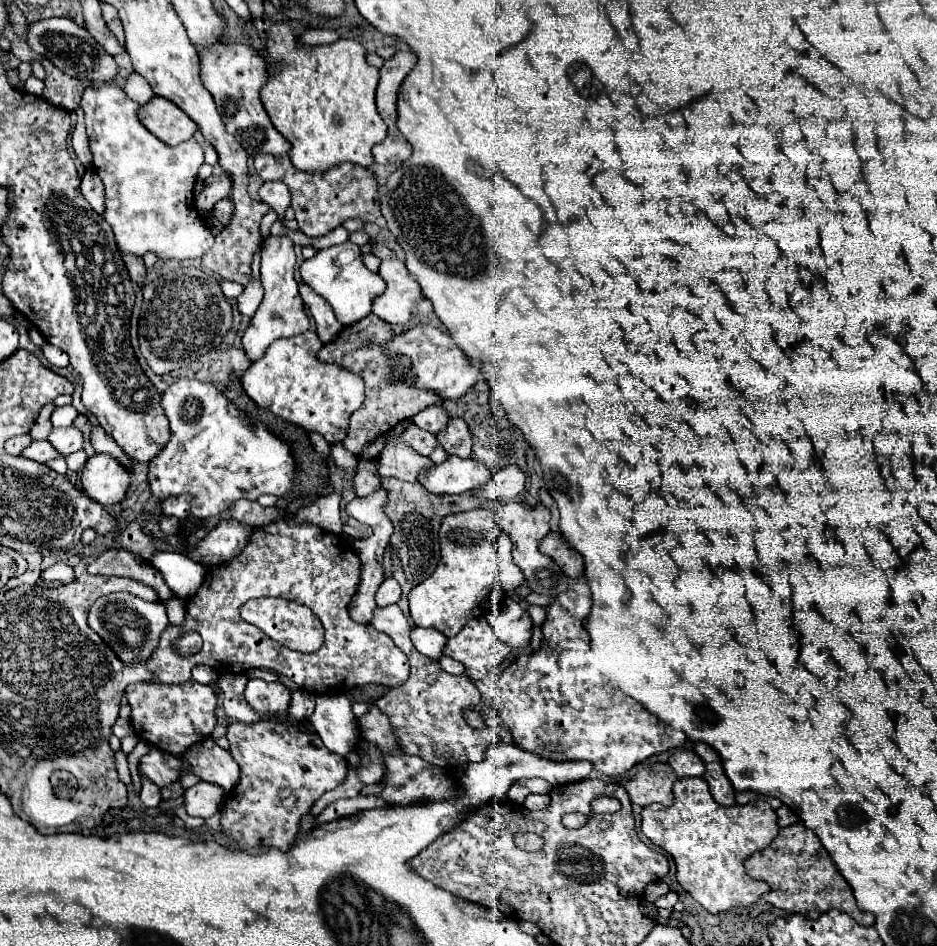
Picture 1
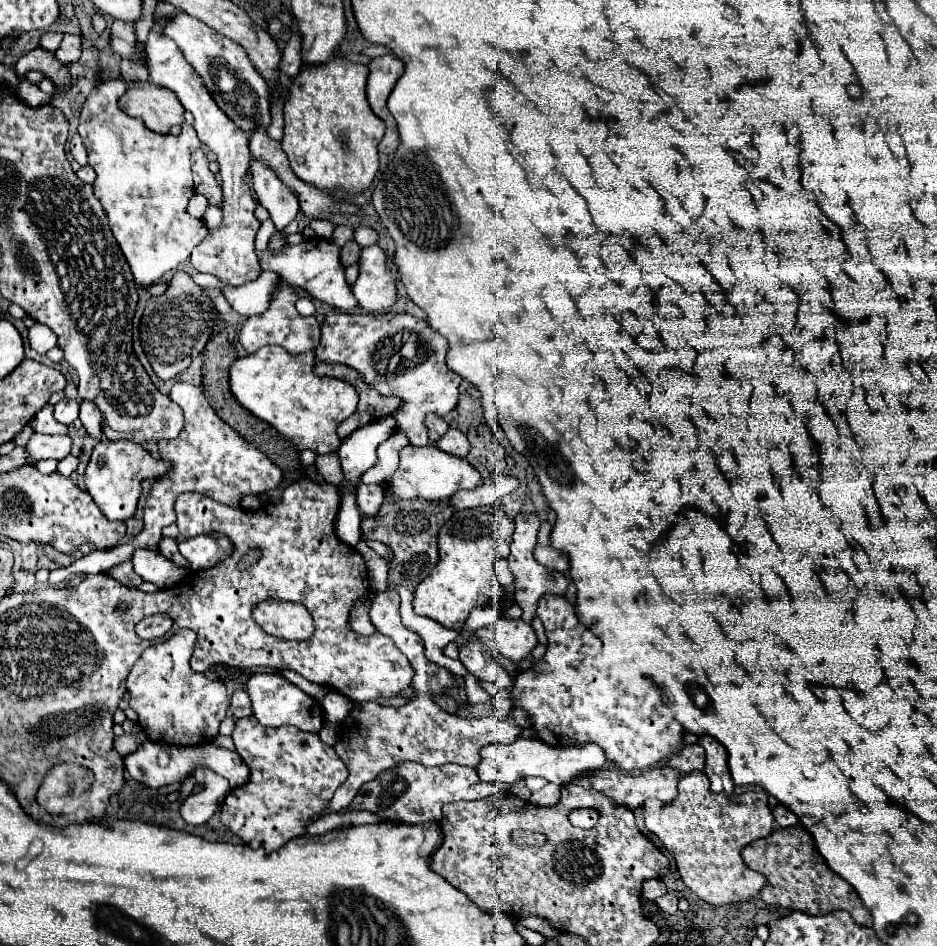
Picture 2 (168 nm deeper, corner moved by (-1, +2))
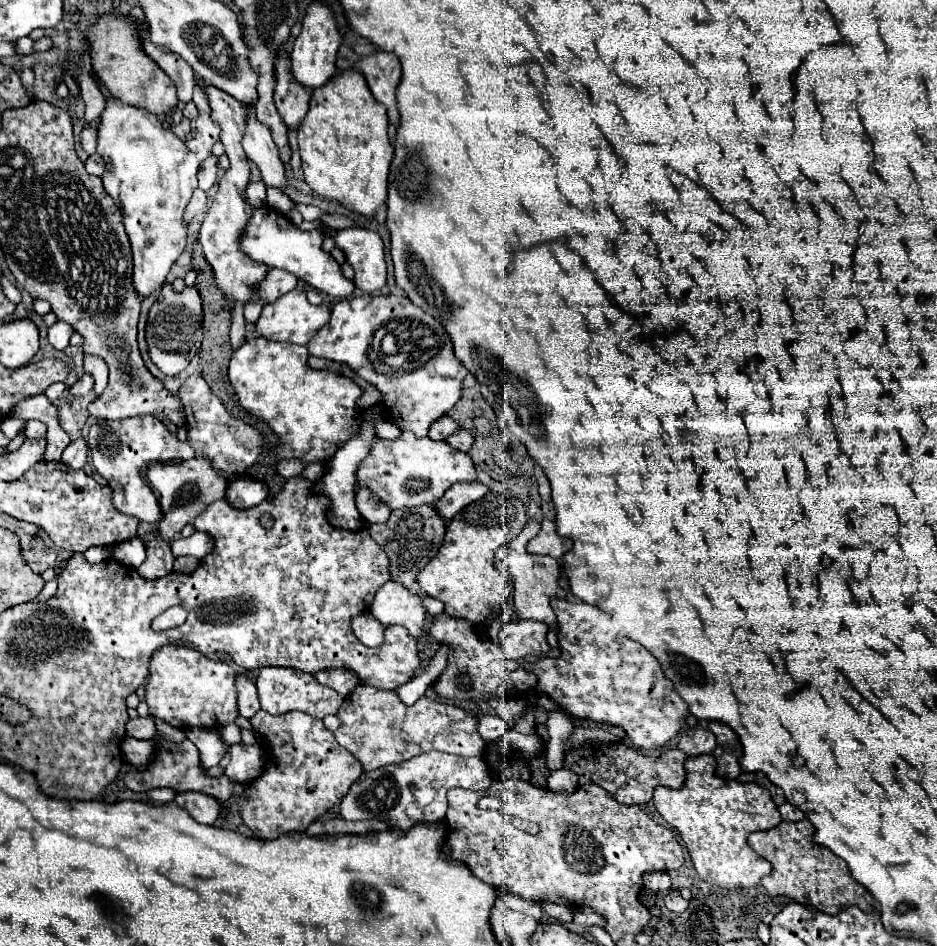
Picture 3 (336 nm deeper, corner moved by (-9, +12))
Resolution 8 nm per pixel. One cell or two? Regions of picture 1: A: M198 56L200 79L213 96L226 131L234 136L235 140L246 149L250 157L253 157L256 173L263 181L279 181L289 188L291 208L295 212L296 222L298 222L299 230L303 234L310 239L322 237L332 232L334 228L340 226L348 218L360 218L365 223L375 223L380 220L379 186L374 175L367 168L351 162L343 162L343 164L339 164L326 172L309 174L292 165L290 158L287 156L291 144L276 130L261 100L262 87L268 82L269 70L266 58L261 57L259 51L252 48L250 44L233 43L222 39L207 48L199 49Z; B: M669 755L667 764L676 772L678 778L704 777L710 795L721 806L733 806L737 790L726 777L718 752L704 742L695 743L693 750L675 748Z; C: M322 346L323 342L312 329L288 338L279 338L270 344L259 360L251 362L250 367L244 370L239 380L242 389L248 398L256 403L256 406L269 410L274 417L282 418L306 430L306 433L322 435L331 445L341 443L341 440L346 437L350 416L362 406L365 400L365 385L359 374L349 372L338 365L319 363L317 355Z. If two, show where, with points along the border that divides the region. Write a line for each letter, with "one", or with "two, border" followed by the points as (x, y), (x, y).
A: two, border (286, 155), (259, 152), (252, 156)
B: two, border (694, 749), (704, 764), (703, 776)
C: one

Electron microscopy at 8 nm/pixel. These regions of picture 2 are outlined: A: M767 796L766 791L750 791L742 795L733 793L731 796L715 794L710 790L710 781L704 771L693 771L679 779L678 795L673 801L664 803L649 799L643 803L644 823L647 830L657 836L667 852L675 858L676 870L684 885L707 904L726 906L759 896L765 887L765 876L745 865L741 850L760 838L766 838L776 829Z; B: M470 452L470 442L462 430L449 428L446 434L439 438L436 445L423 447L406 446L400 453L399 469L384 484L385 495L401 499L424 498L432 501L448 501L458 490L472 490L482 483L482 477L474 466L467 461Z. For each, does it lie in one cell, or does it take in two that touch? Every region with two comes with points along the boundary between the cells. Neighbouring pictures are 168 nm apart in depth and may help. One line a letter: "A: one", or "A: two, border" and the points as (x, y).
A: one
B: two, border (436, 444), (447, 453), (465, 458)

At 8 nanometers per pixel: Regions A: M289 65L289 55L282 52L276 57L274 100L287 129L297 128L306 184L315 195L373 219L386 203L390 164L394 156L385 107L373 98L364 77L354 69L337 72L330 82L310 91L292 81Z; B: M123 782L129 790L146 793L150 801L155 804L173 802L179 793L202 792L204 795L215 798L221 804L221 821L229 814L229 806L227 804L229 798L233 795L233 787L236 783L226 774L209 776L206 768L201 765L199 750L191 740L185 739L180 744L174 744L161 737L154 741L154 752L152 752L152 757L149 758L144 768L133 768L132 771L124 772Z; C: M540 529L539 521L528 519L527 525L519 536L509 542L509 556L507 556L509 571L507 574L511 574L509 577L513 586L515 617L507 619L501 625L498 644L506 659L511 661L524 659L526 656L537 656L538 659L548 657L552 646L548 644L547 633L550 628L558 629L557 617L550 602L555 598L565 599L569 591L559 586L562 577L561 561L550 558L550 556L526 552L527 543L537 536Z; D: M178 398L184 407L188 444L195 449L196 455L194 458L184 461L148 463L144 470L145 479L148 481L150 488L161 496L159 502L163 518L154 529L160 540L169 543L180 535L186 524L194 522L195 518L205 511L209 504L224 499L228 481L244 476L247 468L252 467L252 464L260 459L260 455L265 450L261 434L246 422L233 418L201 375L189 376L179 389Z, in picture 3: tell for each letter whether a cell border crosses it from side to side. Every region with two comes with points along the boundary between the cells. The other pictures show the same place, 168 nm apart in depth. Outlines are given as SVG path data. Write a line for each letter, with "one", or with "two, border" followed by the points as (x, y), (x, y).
A: two, border (312, 91), (308, 110), (297, 129)
B: two, border (145, 792), (152, 787), (169, 787), (177, 793)
C: two, border (514, 617), (543, 621), (550, 627)
D: two, border (195, 456), (208, 456), (211, 462), (228, 480)

